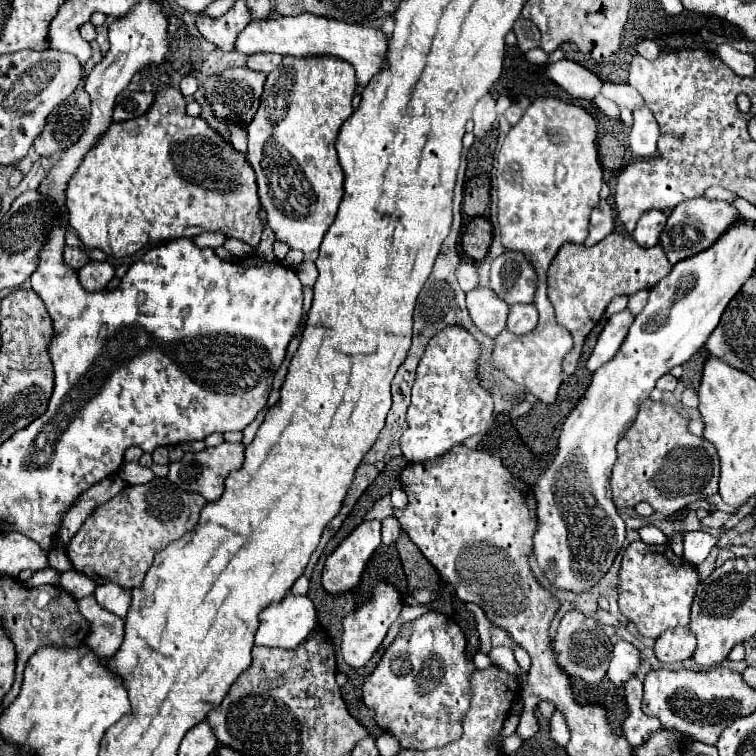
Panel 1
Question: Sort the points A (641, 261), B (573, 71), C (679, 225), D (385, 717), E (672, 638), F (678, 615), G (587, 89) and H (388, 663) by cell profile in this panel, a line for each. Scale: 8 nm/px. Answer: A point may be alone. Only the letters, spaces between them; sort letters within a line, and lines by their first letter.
A
B G
C
D H
E
F

